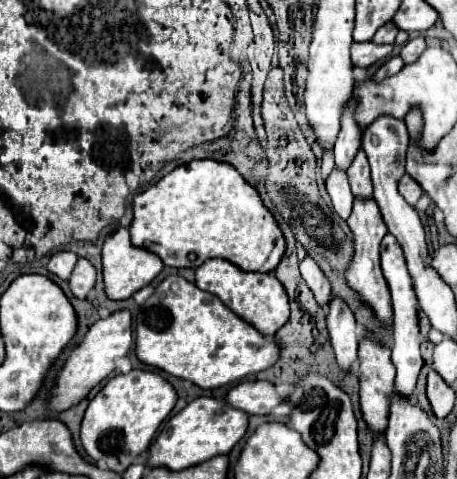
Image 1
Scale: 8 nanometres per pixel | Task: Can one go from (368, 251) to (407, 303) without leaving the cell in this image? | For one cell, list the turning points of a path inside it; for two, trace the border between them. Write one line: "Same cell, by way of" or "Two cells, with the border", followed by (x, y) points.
Two cells, with the border (388, 232), (381, 241), (380, 264), (391, 292), (392, 323)

